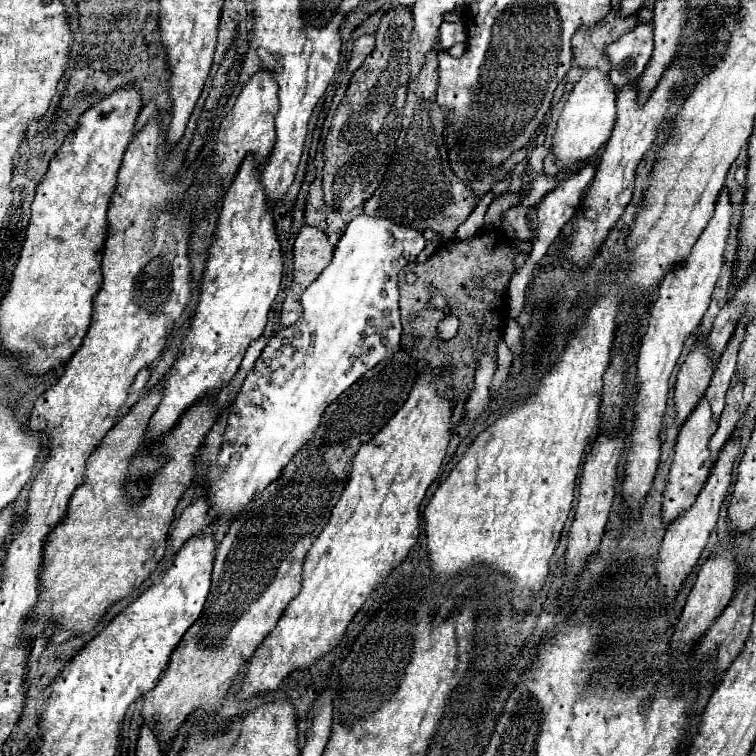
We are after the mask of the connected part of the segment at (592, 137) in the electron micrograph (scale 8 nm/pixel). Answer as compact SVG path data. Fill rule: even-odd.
M587 68L581 80L573 86L557 120L557 130L553 136L553 152L555 152L555 162L559 164L561 170L575 168L577 162L595 156L601 150L601 146L609 140L617 118L615 102L617 102L617 92L609 74L601 72L599 68Z

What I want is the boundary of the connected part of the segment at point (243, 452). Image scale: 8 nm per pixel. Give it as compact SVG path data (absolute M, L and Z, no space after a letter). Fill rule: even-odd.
M357 210L357 212L359 212L359 214L355 214L355 216L351 218L351 222L343 228L341 240L339 240L337 246L335 246L335 258L333 258L333 262L331 262L331 264L319 274L319 278L303 292L303 296L301 296L301 304L303 304L303 316L301 316L301 320L297 320L297 322L295 322L293 326L289 326L287 330L277 332L277 334L269 340L269 344L265 346L265 350L263 350L263 354L261 354L263 362L257 362L257 364L253 366L253 370L249 372L249 376L245 378L245 382L243 382L243 386L241 386L241 392L239 392L239 396L237 396L237 400L235 400L235 404L233 404L233 410L231 410L231 414L229 414L229 420L227 420L227 430L225 430L225 434L223 434L223 444L221 444L219 458L217 458L217 462L209 468L209 472L207 472L207 476L205 476L207 486L209 486L209 496L213 498L213 500L211 500L211 508L213 508L215 518L219 518L219 516L229 516L229 518L237 516L237 514L245 508L245 504L253 498L253 494L259 492L259 490L263 490L265 486L269 486L269 484L281 474L281 470L283 470L283 466L289 462L289 458L291 458L301 446L305 446L305 444L313 438L313 432L315 432L315 428L317 428L317 422L321 420L321 412L325 412L327 404L333 402L341 392L345 392L345 390L347 390L357 378L361 378L369 368L373 368L373 366L375 366L377 362L381 362L383 358L393 356L393 352L399 348L401 322L399 322L399 306L397 306L397 300L399 300L397 274L399 274L409 262L415 262L415 260L417 260L419 252L425 248L425 236L423 236L419 230L415 230L415 228L405 228L405 226L401 226L401 224L397 224L397 222L393 222L393 220L389 220L389 218L385 218L385 216L379 216L379 214L363 214L361 210Z

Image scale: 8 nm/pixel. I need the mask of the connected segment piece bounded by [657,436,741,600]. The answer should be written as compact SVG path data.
M731 436L731 440L725 444L725 448L721 450L719 454L719 460L715 462L703 490L699 492L695 504L691 508L687 508L685 512L681 512L675 520L671 520L671 524L667 526L667 534L663 538L663 544L661 544L661 550L659 550L659 556L657 556L657 574L661 576L661 588L667 596L667 600L673 600L681 588L681 582L685 580L685 576L693 570L693 566L697 564L705 544L707 544L707 538L709 538L709 532L715 528L715 522L717 522L717 516L719 516L719 508L725 500L725 494L729 490L729 484L731 484L731 470L733 470L733 462L739 454L739 438L737 436Z

